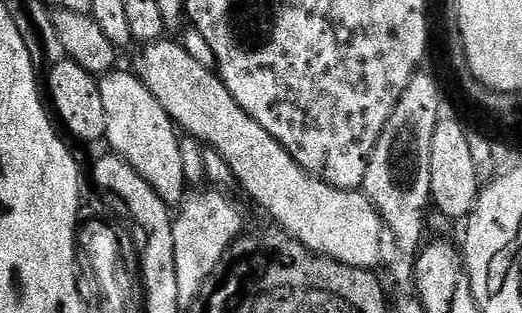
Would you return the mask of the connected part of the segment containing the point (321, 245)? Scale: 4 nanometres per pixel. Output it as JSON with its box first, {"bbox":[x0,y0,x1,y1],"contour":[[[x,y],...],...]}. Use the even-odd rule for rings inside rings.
{"bbox":[134,38,386,269],"contour":[[[165,38],[143,45],[136,56],[134,72],[150,90],[150,94],[158,98],[162,110],[166,110],[177,129],[193,136],[202,145],[218,150],[218,154],[226,158],[226,166],[230,166],[236,184],[244,187],[245,194],[266,215],[273,216],[280,223],[277,225],[293,240],[305,244],[311,252],[329,256],[330,259],[351,268],[375,269],[379,260],[381,263],[382,253],[386,248],[386,229],[380,211],[368,201],[363,191],[347,192],[309,174],[298,162],[294,162],[292,155],[269,132],[262,130],[262,126],[258,126],[258,122],[250,118],[250,114],[246,114],[246,110],[242,110],[242,106],[238,106],[238,102],[234,102],[234,94],[226,90],[226,86],[213,69],[199,64],[191,54],[186,54],[183,43],[176,41],[175,44],[172,40],[175,39]]]}

